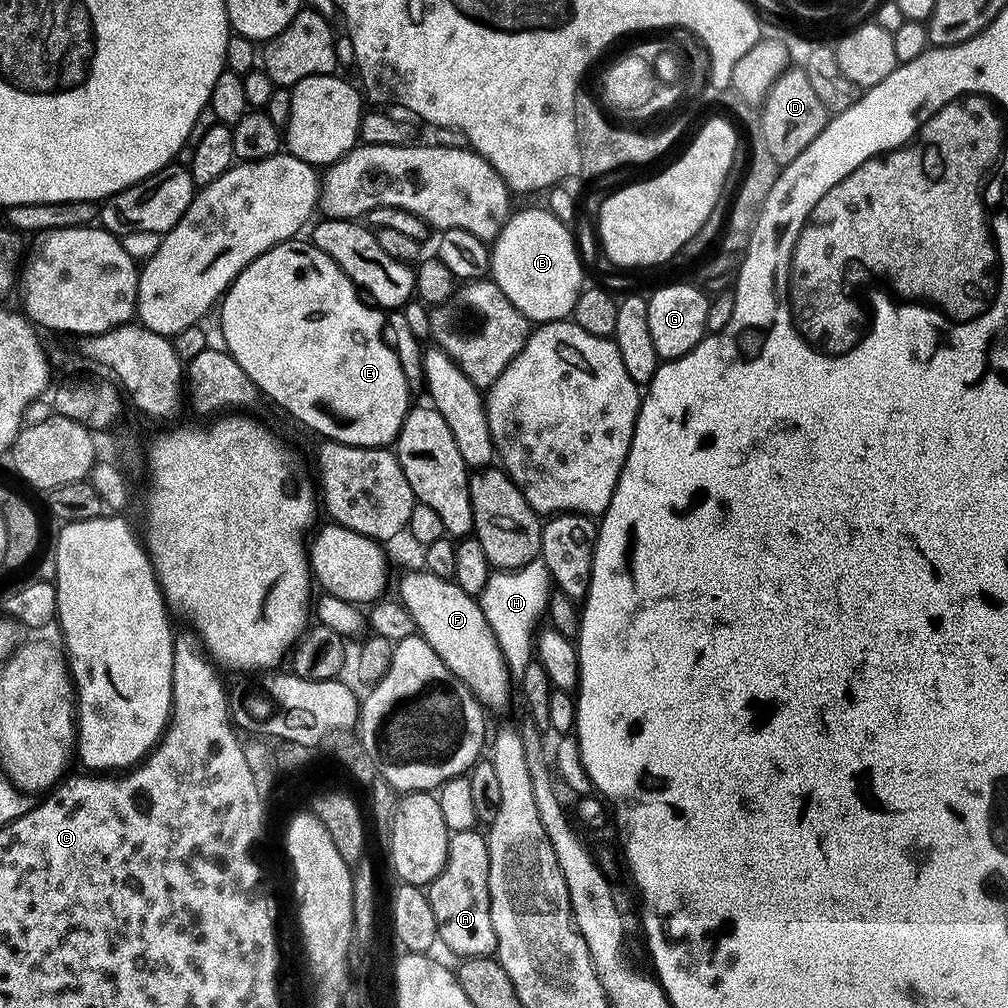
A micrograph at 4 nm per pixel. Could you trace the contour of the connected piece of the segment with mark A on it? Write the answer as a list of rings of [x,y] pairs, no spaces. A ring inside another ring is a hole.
[[[478,830],[453,833],[449,837],[447,866],[427,891],[427,898],[431,904],[435,922],[437,924],[437,937],[457,959],[472,959],[474,957],[493,957],[497,953],[496,933],[493,929],[493,917],[490,914],[489,894],[489,858],[491,847],[485,835]]]

